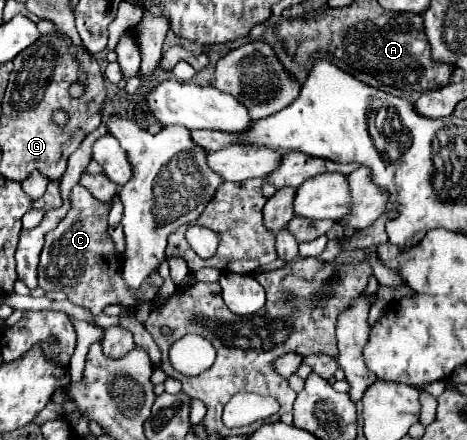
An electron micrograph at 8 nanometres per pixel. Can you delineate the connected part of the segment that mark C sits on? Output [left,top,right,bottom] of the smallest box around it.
[39,185,163,315]

